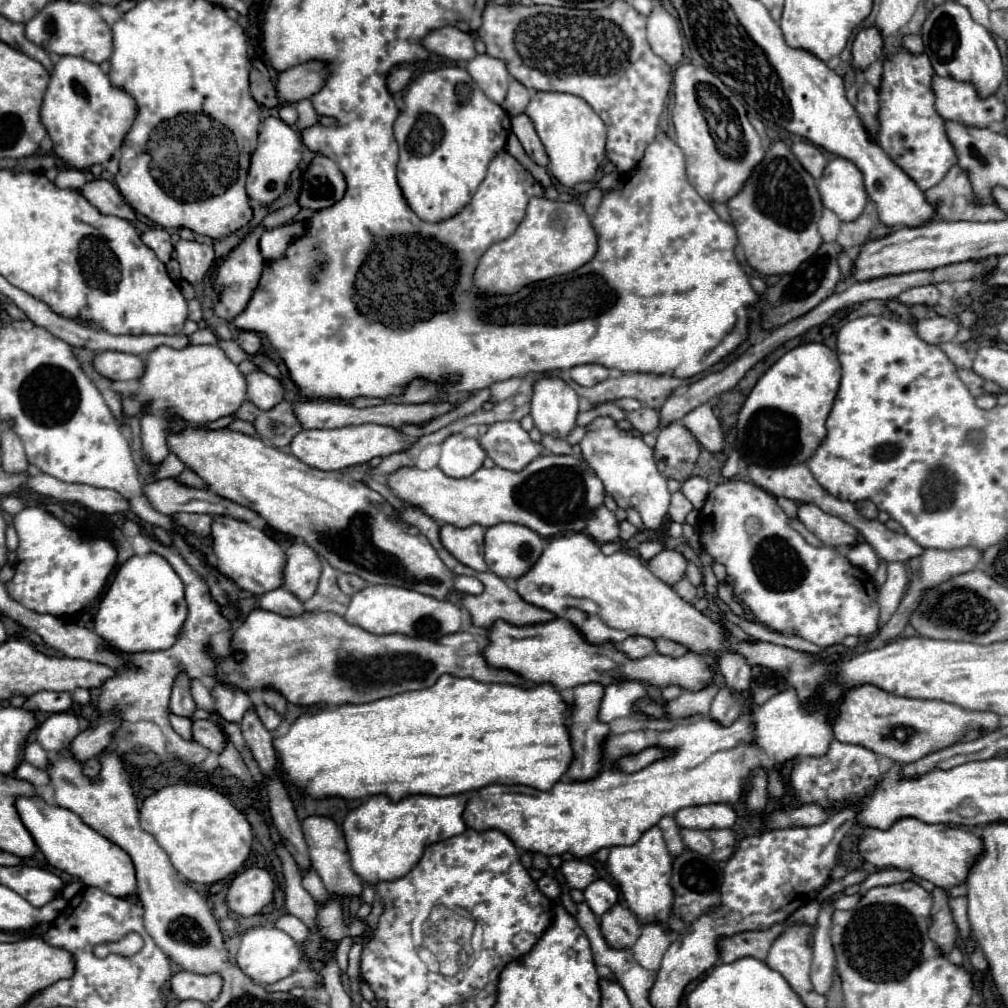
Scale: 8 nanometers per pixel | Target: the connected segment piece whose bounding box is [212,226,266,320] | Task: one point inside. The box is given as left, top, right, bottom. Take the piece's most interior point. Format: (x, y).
(237, 279)

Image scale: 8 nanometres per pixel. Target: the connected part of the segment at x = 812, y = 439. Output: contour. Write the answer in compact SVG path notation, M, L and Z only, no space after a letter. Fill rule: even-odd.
M808 342L792 348L786 352L752 388L746 402L742 404L738 412L736 422L736 450L740 452L742 466L762 466L762 468L784 468L786 466L786 446L788 446L788 466L806 464L822 440L826 438L826 418L830 414L830 408L834 404L838 384L840 384L840 362L834 350L830 350L824 344Z

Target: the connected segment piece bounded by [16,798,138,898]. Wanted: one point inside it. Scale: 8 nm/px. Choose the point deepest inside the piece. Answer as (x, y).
(68, 844)

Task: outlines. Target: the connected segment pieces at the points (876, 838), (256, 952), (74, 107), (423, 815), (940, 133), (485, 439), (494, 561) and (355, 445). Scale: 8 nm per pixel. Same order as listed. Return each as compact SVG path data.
M900 818L886 830L864 826L858 836L858 854L874 868L910 870L918 878L930 880L934 886L944 890L966 880L970 864L980 850L982 842L976 834L948 824L926 824L918 818Z
M252 926L242 932L240 950L236 954L236 964L254 982L274 984L298 970L298 966L302 964L302 950L288 934L284 934L282 930L274 926Z
M62 56L44 94L40 122L52 140L54 154L68 166L86 170L94 164L106 164L120 150L136 118L136 108L136 100L126 90L116 88L98 64L76 56Z
M386 794L370 796L366 802L354 808L342 824L352 870L360 876L362 882L372 886L382 880L406 876L420 860L426 846L458 836L466 830L466 822L462 818L466 802L468 796L464 794L444 798L410 794L400 802L392 802Z
M906 48L884 58L882 80L878 88L880 110L878 110L878 144L898 164L920 190L936 186L950 166L956 164L956 152L946 136L946 122L934 108L932 90L934 70L926 54L912 54Z
M494 422L488 432L480 436L480 444L496 466L520 472L528 462L542 454L542 446L532 442L520 422Z
M496 524L486 528L486 546L484 546L484 560L488 570L504 580L518 580L522 578L542 556L546 548L546 540L534 534L530 528L520 524Z
M360 424L360 426L344 426L332 430L302 430L290 442L290 452L312 468L342 470L356 464L366 464L376 456L390 456L396 452L404 452L410 446L412 444L406 442L406 436L396 428L378 426L378 424Z

